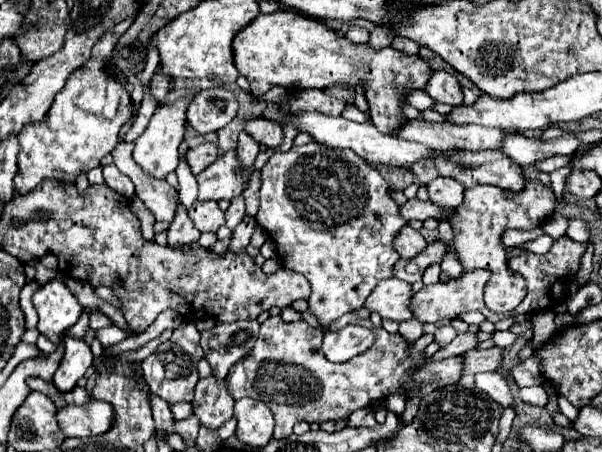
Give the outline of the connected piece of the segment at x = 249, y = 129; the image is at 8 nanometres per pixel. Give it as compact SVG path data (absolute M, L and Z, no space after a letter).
M250 118L242 124L242 130L246 134L252 134L252 138L256 138L258 144L274 148L282 144L282 126L266 120L266 118Z

